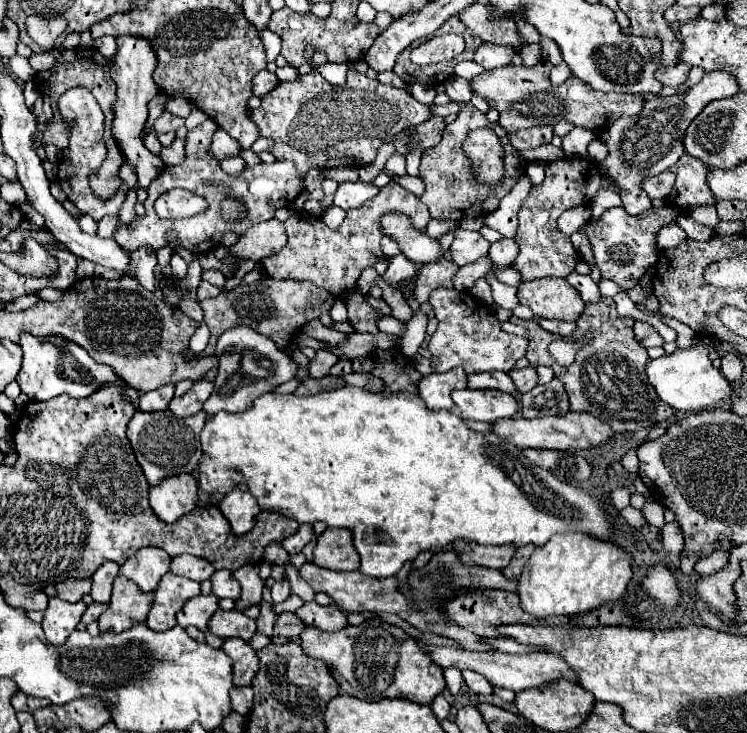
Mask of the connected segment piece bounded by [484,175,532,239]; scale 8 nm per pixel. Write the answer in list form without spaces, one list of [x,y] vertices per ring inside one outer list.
[[[524,175],[514,185],[514,189],[506,197],[502,197],[500,207],[494,213],[488,213],[484,217],[484,225],[496,229],[498,233],[502,233],[508,239],[514,239],[516,225],[518,225],[518,209],[520,209],[520,203],[524,201],[524,197],[530,193],[530,189],[532,189],[530,179],[528,179],[528,175]]]

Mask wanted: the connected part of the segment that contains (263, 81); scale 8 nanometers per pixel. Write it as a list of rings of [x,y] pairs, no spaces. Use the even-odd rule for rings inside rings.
[[[258,73],[256,77],[254,77],[254,95],[256,97],[264,97],[264,95],[268,95],[274,87],[278,85],[278,77],[274,75],[274,73]]]

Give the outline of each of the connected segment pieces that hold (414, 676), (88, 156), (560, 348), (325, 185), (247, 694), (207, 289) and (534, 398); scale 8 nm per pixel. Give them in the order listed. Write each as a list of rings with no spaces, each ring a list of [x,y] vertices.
[[[366,619],[358,627],[348,625],[336,633],[306,627],[300,635],[300,645],[306,655],[322,659],[332,669],[334,679],[346,695],[358,699],[382,701],[400,697],[430,705],[434,697],[446,689],[442,667],[436,665],[400,627],[380,619]]]
[[[82,87],[76,89],[68,89],[60,101],[58,101],[60,113],[64,117],[64,121],[70,123],[72,127],[72,135],[70,135],[70,145],[64,151],[64,161],[58,167],[58,185],[62,187],[62,191],[68,195],[68,199],[82,211],[82,213],[90,213],[96,221],[100,221],[104,215],[118,215],[120,207],[126,199],[126,193],[130,187],[136,185],[136,173],[132,167],[122,167],[120,169],[120,190],[110,199],[101,200],[92,193],[92,189],[88,189],[88,173],[92,173],[92,169],[100,169],[106,156],[106,147],[104,139],[102,139],[102,123],[104,123],[104,115],[96,103],[96,99],[92,97],[92,93],[88,93]]]
[[[560,339],[560,341],[554,341],[550,345],[550,353],[552,357],[556,357],[562,365],[570,365],[574,361],[574,355],[578,351],[578,345],[574,345],[572,341],[568,339]]]
[[[324,179],[322,181],[322,191],[324,191],[324,199],[322,199],[322,207],[330,207],[332,205],[332,199],[334,199],[334,193],[336,193],[336,189],[338,189],[338,183],[334,181],[334,179]]]
[[[252,686],[232,687],[230,697],[233,711],[247,716],[253,707],[253,689]]]
[[[202,281],[200,283],[200,287],[198,287],[198,299],[202,301],[202,299],[208,299],[208,297],[216,297],[216,295],[220,295],[222,293],[222,289],[220,287],[214,287],[212,283],[208,283],[208,281]]]
[[[558,379],[546,385],[536,385],[532,391],[522,395],[524,417],[562,417],[568,413],[568,395]]]

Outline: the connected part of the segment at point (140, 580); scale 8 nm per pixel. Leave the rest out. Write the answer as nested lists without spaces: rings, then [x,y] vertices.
[[[142,547],[120,567],[120,575],[136,583],[140,591],[150,593],[160,583],[160,577],[170,569],[170,563],[172,557],[164,553],[164,549]]]

